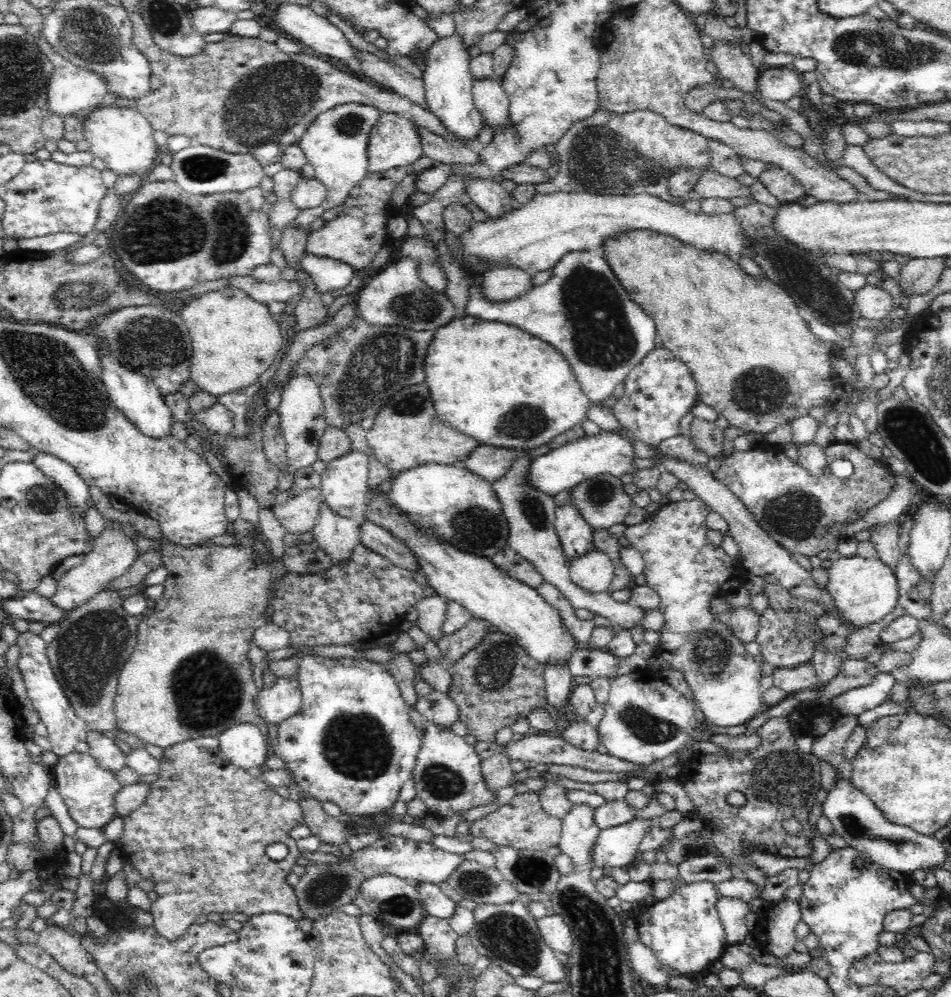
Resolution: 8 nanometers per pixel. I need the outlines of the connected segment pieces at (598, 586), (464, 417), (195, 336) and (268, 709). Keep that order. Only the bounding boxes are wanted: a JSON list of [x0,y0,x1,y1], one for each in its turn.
[[569,548,615,594],[424,314,592,450],[178,288,283,397],[254,675,302,728]]

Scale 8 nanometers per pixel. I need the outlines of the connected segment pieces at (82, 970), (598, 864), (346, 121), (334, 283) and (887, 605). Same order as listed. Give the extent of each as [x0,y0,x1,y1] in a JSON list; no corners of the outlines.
[[37,925,95,976],[591,818,654,873],[293,103,381,232],[300,251,356,294],[827,556,900,627]]

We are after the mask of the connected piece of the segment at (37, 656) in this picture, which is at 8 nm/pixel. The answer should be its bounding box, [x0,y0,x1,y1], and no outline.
[16,632,90,757]

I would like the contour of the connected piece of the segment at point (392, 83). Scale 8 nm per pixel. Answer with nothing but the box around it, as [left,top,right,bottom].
[355,51,430,111]

